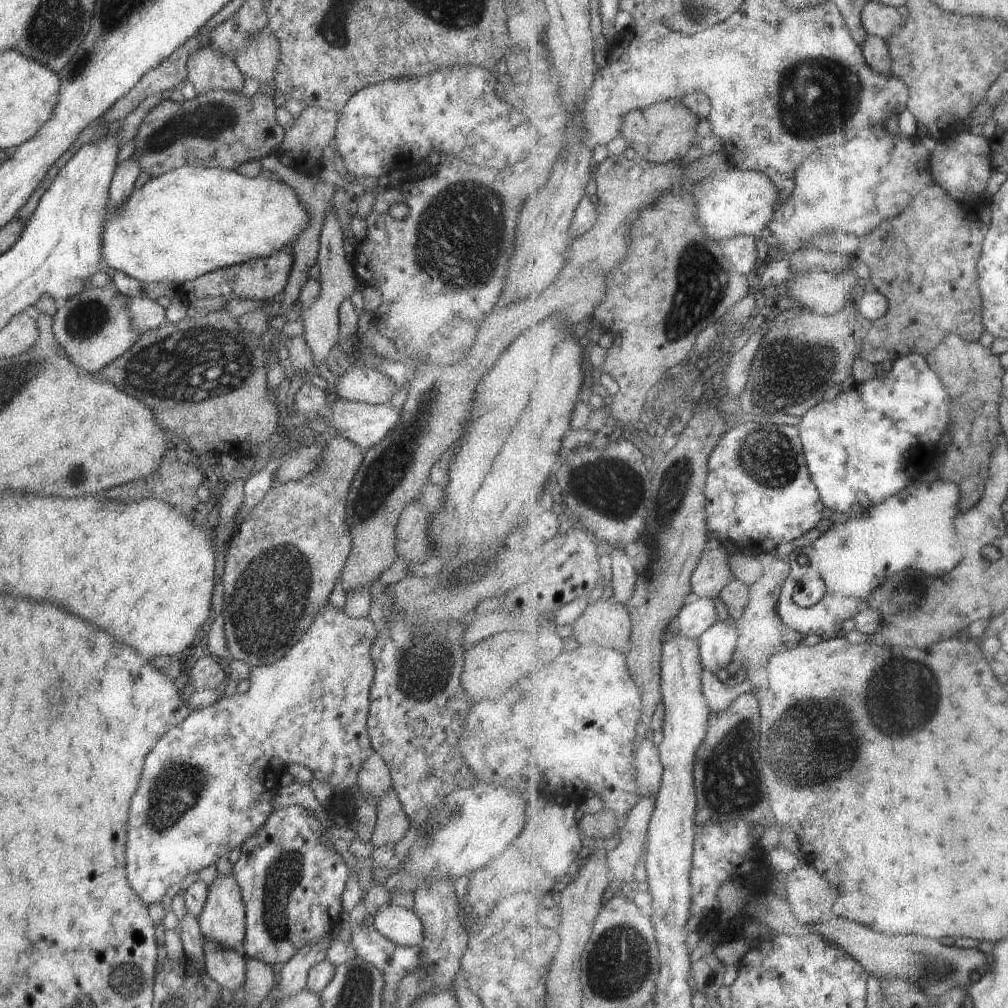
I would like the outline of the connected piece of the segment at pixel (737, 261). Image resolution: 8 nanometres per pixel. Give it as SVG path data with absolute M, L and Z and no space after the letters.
M738 233L723 244L725 255L731 260L731 264L735 266L735 269L747 275L758 264L758 256L760 254L756 239L757 237L755 235Z

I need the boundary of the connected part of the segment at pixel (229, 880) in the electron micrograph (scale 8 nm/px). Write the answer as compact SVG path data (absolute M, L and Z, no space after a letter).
M218 875L207 886L208 894L202 912L197 916L206 939L227 949L234 949L245 937L245 906L241 890L230 875Z

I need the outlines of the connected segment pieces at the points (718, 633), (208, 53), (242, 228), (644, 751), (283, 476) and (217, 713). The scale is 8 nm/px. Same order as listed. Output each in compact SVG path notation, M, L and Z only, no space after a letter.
M719 621L700 638L701 655L708 671L715 675L735 661L739 643L739 629L736 624Z
M206 45L190 55L187 62L186 80L192 83L195 92L204 94L222 89L240 93L244 76L230 57L220 57L219 53Z
M178 167L151 178L140 190L133 190L125 205L108 214L102 235L104 266L121 270L145 283L175 283L198 278L216 269L268 258L293 246L309 225L311 216L300 202L295 189L284 181L258 175L250 178L237 170L220 167Z
M648 736L635 756L637 768L637 783L641 796L658 795L663 787L665 766L661 759L661 750L654 746L651 736Z
M322 443L317 446L310 445L306 447L300 445L294 449L289 449L280 458L280 464L274 471L274 482L278 484L287 483L304 478L317 467L317 464L323 457L321 454L322 451Z
M326 603L319 613L313 618L308 630L299 638L299 641L286 653L284 658L277 662L251 669L250 688L244 693L236 693L232 697L223 696L219 702L202 710L196 709L188 715L182 724L170 729L153 749L146 755L141 781L132 797L127 824L127 843L125 844L126 874L132 890L148 906L154 902L160 903L166 896L166 892L172 884L182 882L190 872L199 872L203 868L216 864L220 857L228 856L234 848L241 848L241 844L250 838L258 829L261 829L269 814L275 809L272 806L272 796L276 786L274 774L280 772L278 760L296 760L296 758L326 758L322 754L322 744L328 742L328 758L330 758L330 786L338 793L346 793L357 783L362 765L371 757L374 750L367 729L367 716L370 706L370 689L373 683L375 666L370 656L371 646L379 633L378 625L370 617L353 619L346 613L334 607L332 603Z

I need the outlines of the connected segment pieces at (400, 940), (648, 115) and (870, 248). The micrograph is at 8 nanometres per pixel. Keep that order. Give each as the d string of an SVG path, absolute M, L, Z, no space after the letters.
M391 902L378 907L369 922L380 934L399 945L420 946L424 940L423 926L415 912Z
M678 97L654 104L650 108L630 110L626 114L623 135L628 144L639 152L640 158L651 163L668 164L680 162L684 156L690 154L690 150L697 144L698 126L700 126L699 114L688 108L682 98Z
M934 181L926 185L904 213L886 221L876 233L862 241L858 258L870 266L871 279L877 290L882 291L891 304L890 312L874 322L873 329L866 337L866 350L863 350L865 359L891 365L897 359L915 352L929 355L954 334L961 334L971 341L981 340L987 328L985 296L980 288L978 264L982 260L984 240L991 229L990 220L993 220L991 201L960 202Z

